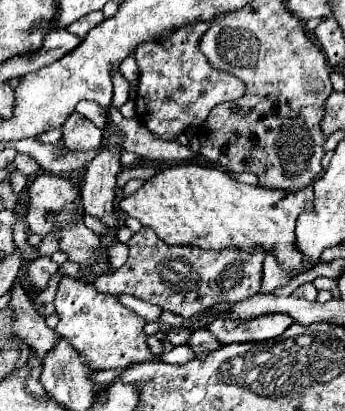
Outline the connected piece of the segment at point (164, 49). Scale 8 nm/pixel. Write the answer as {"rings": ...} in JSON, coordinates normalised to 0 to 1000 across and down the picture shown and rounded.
{"rings":[[[568,54],[504,73],[475,102],[423,102],[394,122],[394,151],[406,161],[400,234],[394,234],[394,282],[475,341],[504,341],[551,307],[580,307],[609,268],[638,248],[690,243],[707,234],[713,209],[672,180],[626,170],[603,156],[580,127],[577,100],[609,66],[606,54]]]}

